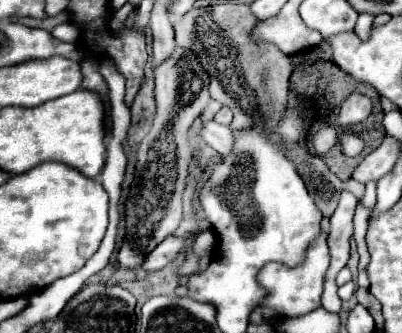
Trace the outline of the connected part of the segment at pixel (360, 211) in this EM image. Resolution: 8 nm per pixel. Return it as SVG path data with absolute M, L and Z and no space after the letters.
M357 205L353 223L354 233L353 238L357 244L357 251L359 256L358 270L364 270L370 262L370 255L365 241L366 232L368 230L368 218L371 214L371 209Z

